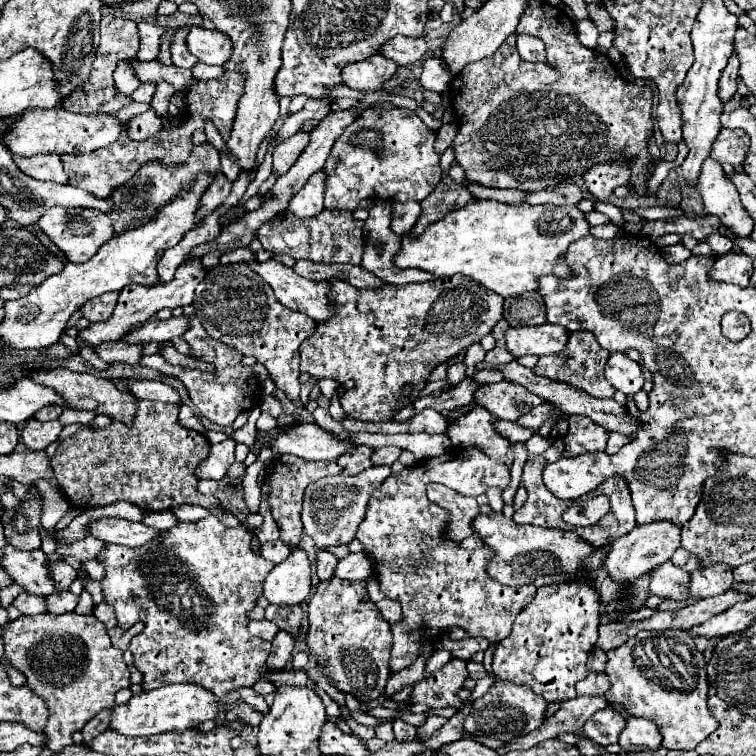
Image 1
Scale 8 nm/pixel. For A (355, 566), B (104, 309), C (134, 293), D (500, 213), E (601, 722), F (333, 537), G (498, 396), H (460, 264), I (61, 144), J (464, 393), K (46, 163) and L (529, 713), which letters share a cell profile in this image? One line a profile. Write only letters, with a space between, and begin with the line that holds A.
A
B
C
D H
E
F
G
I
J
K
L

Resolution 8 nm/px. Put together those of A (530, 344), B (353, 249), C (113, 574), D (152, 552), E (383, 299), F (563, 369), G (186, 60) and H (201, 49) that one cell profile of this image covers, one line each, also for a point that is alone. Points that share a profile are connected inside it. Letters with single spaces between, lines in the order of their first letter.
A
B
C D
E
F
G
H

